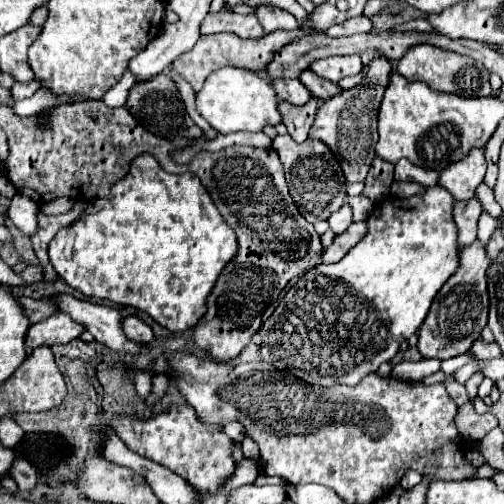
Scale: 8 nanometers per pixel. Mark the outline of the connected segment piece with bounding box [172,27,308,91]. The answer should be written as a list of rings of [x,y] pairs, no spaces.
[[[300,27],[298,31],[274,31],[270,35],[264,35],[260,41],[244,41],[244,39],[238,39],[238,35],[234,33],[214,33],[214,35],[202,35],[198,39],[198,43],[194,45],[192,51],[188,53],[182,53],[174,63],[172,67],[192,85],[194,91],[200,91],[202,89],[202,83],[204,79],[212,73],[212,71],[218,71],[222,67],[244,67],[244,69],[252,69],[252,71],[258,71],[262,77],[266,77],[266,63],[274,57],[276,51],[280,51],[286,43],[302,37],[304,33],[308,33],[308,29]]]

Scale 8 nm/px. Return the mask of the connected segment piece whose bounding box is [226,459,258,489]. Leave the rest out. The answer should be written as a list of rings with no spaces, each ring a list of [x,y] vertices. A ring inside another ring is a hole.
[[[242,459],[242,461],[238,463],[236,473],[234,473],[232,479],[226,483],[226,489],[230,489],[230,487],[240,487],[240,485],[246,485],[246,483],[252,483],[256,477],[258,477],[258,469],[256,469],[254,459]]]

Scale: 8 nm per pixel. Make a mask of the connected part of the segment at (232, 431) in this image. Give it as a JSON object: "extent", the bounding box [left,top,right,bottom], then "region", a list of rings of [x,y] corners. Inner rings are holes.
{"extent":[224,421,246,442],"region":[[[237,421],[224,425],[224,432],[234,441],[242,442],[246,436],[245,428]]]}

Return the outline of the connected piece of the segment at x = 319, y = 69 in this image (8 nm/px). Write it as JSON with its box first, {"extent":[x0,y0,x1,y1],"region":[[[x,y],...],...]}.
{"extent":[310,55,362,83],"region":[[[348,55],[348,57],[330,57],[330,59],[320,59],[316,63],[312,63],[310,67],[316,75],[338,83],[344,77],[350,75],[358,75],[362,71],[362,61],[358,55]]]}

